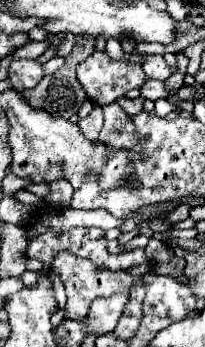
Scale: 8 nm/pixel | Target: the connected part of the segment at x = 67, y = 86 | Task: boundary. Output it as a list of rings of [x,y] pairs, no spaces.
[[[76,36],[76,40],[78,46],[74,48],[72,56],[66,58],[66,66],[60,68],[60,72],[44,76],[36,88],[22,90],[28,104],[36,108],[52,106],[52,114],[56,118],[70,118],[74,112],[78,112],[82,100],[88,98],[76,78],[76,66],[92,54],[94,40],[88,40],[88,36]]]

